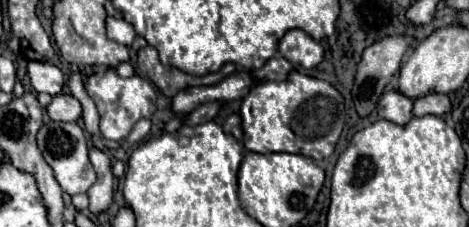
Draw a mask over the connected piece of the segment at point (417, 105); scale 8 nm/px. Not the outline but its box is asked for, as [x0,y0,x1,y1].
[414,93,450,115]

